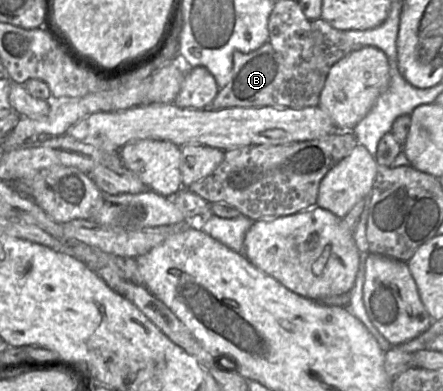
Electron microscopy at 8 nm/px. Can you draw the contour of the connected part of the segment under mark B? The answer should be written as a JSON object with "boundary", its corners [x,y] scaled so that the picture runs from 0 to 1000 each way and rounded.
{"boundary":[[[725,46],[702,54],[702,72],[709,95],[704,143],[675,164],[650,164],[607,107],[560,138],[530,133],[517,212],[494,228],[483,256],[463,279],[600,271],[682,279],[718,271],[743,179],[781,141],[819,118],[797,110],[779,92],[777,79],[752,72]]]}

